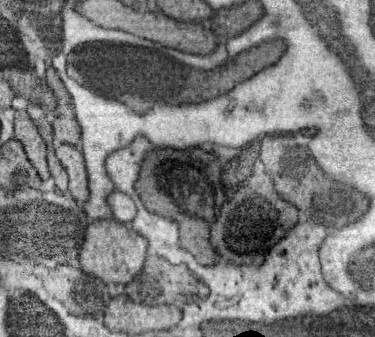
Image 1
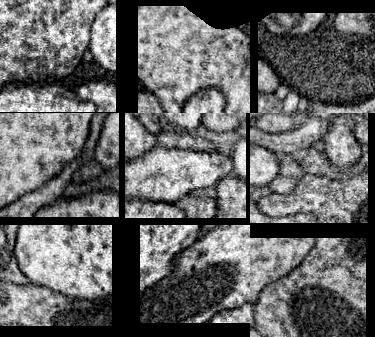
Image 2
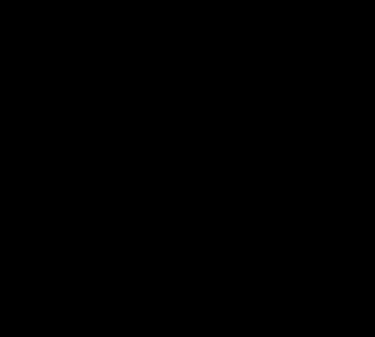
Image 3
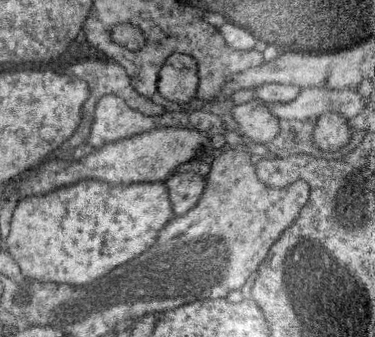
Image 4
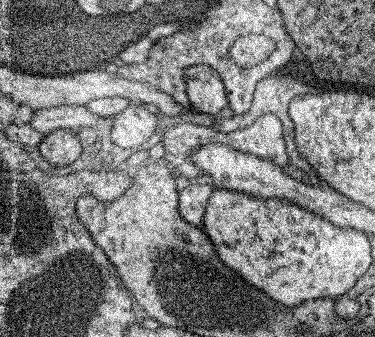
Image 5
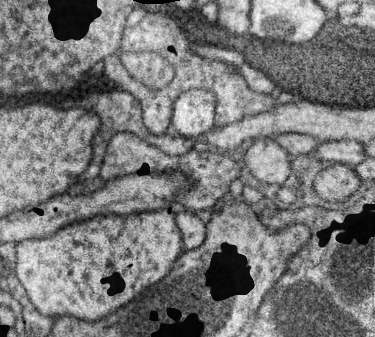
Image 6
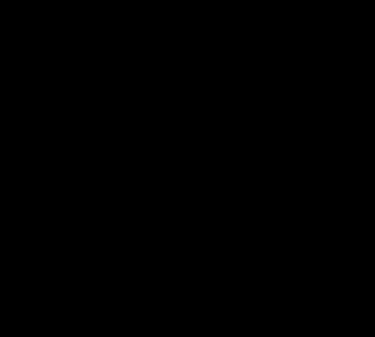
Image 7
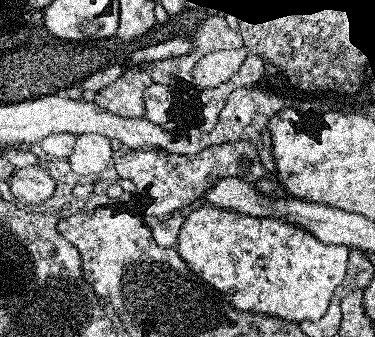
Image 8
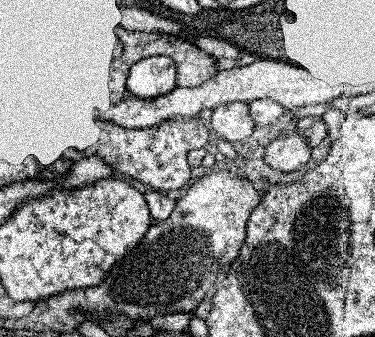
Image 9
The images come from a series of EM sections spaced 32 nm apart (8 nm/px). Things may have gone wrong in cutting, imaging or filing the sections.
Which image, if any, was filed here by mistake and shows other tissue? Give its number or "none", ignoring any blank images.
1

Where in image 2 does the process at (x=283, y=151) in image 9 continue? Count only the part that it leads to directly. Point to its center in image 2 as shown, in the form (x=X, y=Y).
(x=342, y=150)

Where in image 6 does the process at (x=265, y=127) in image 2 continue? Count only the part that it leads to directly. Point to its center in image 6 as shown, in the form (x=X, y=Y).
(x=298, y=145)

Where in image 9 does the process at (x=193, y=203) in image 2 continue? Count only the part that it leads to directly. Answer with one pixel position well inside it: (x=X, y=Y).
(x=161, y=206)

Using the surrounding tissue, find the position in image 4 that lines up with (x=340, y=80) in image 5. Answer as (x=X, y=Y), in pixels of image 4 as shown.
(x=33, y=60)

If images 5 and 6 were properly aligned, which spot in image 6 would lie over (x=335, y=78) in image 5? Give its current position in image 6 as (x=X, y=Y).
(x=53, y=89)

